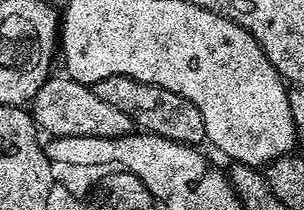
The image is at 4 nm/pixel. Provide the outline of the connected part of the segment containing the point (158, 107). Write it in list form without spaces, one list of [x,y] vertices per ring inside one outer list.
[[[106,76],[94,84],[94,89],[98,100],[106,100],[106,104],[114,104],[114,108],[126,112],[126,116],[130,116],[141,131],[187,146],[199,147],[205,141],[202,112],[198,112],[198,108],[194,108],[190,100],[178,96],[178,92],[139,82],[130,76]]]

